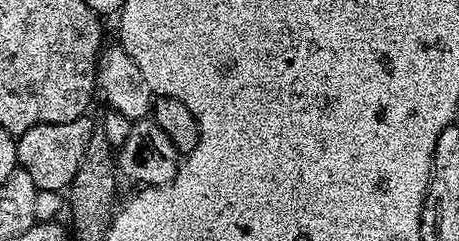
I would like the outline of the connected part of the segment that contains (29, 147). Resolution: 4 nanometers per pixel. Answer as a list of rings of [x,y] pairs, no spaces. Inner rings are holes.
[[[88,115],[71,122],[55,122],[31,126],[17,137],[17,162],[20,171],[31,174],[31,182],[43,192],[64,193],[69,188],[87,152],[87,144],[95,138],[95,124]]]

